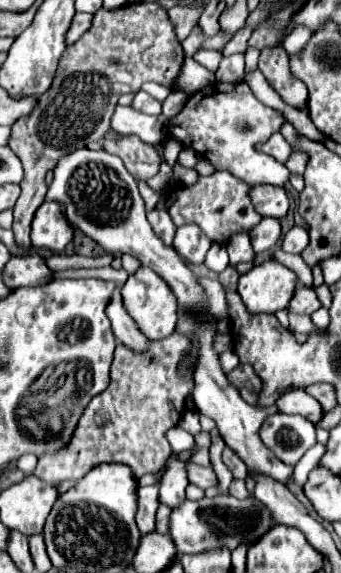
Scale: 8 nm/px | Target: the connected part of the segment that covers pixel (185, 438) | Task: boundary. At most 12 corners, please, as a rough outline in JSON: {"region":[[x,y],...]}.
{"region":[[181,427],[167,431],[167,441],[175,453],[193,445],[193,435]]}

